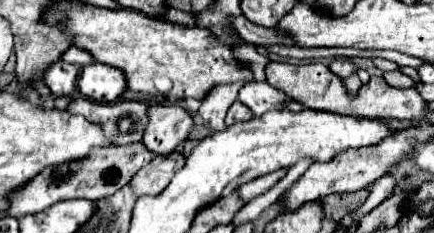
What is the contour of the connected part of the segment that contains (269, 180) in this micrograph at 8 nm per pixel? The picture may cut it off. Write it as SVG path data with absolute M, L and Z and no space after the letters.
M288 168L278 170L265 176L261 176L251 182L239 187L239 195L244 204L250 202L254 197L272 188L288 171Z

